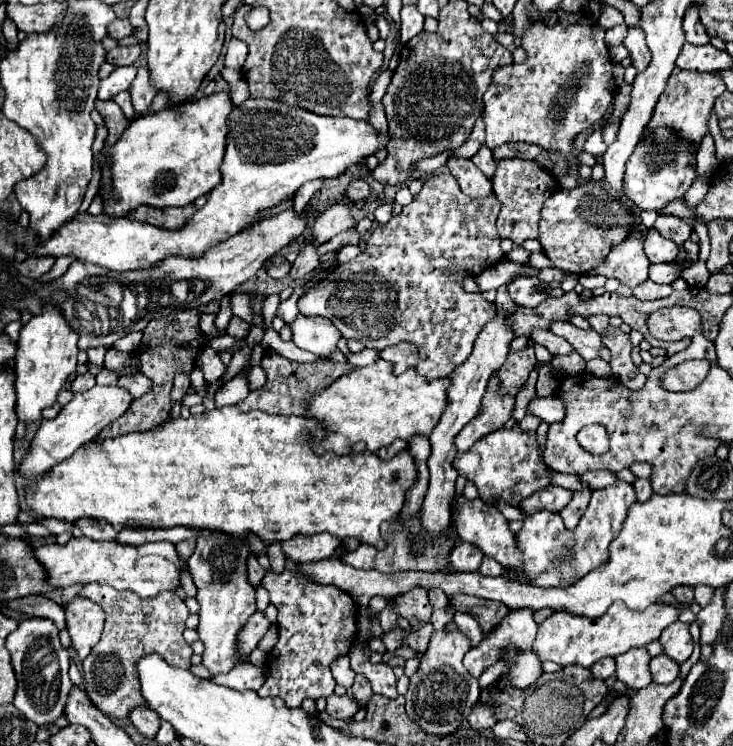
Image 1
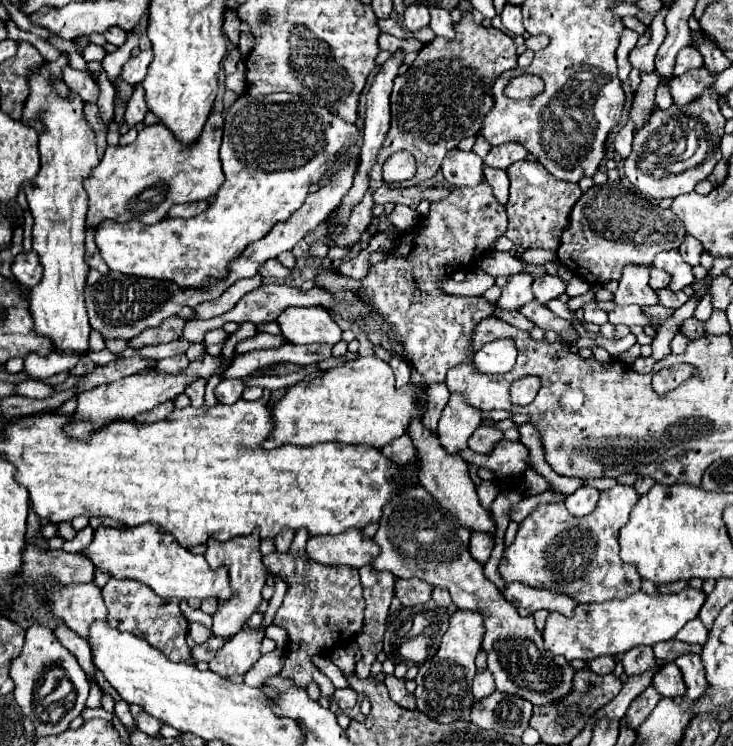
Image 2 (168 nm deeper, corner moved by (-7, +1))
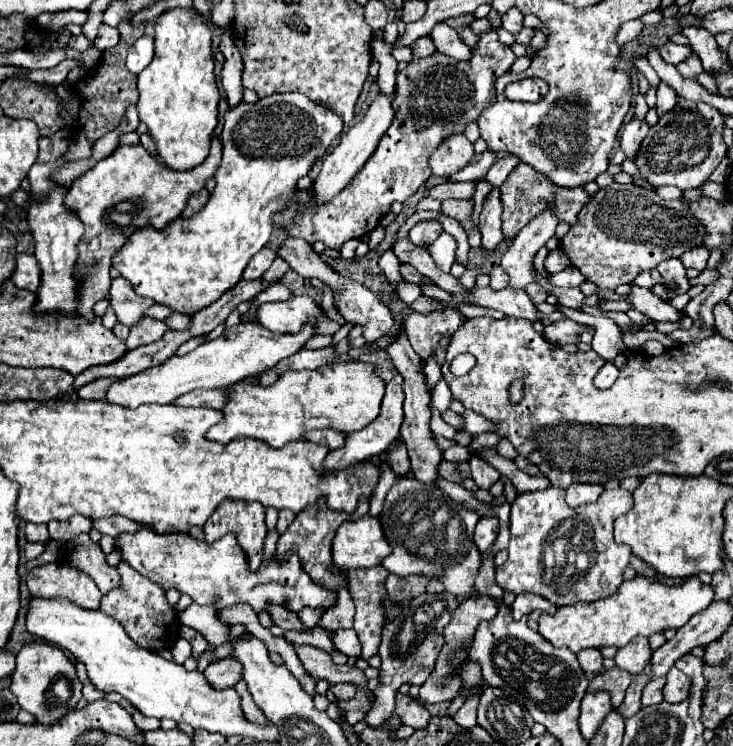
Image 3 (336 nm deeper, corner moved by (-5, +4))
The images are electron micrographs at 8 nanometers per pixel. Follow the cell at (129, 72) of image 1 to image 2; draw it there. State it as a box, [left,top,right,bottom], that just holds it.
[122,50,152,84]

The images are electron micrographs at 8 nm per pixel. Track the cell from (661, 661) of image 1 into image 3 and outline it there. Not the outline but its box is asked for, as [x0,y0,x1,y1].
[662,667,690,703]

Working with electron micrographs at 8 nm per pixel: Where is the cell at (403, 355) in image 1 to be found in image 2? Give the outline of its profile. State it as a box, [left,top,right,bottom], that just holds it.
[390,356,410,386]

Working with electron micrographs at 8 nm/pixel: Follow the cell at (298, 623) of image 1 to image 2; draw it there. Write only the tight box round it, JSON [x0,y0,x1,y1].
[264,528,364,729]

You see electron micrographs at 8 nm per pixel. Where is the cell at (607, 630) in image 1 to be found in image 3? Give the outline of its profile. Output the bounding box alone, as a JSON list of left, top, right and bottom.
[540,577,712,653]

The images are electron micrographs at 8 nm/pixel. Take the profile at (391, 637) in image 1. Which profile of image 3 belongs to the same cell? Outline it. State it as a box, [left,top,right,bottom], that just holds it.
[386,575,428,603]

